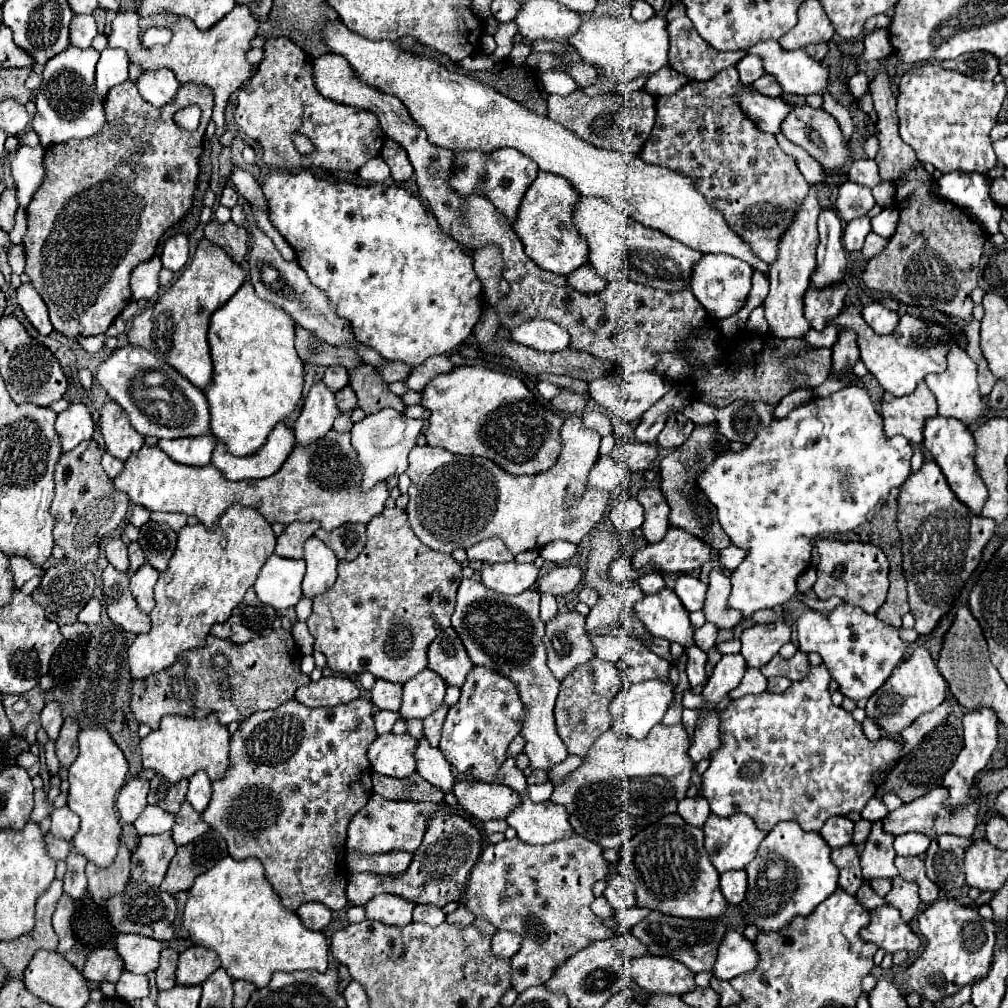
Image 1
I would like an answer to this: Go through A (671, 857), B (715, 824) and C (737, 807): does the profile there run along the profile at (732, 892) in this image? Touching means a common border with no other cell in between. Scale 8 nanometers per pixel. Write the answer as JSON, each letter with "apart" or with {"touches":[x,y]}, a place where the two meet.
{"A":{"touches":[721,890]},"B":{"touches":[732,870]},"C":"apart"}

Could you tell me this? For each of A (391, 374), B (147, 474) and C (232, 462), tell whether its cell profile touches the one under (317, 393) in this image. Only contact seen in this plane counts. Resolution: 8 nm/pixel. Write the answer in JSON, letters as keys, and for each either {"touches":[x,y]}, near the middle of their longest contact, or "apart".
{"A":"apart","B":{"touches":[314,441]},"C":{"touches":[294,436]}}

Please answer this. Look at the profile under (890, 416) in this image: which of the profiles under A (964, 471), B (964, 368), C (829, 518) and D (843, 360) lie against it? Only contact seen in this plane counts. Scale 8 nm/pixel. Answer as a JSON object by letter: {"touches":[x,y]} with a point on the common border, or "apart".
{"A":{"touches":[922,427]},"B":{"touches":[933,395]},"C":{"touches":[893,436]},"D":"apart"}

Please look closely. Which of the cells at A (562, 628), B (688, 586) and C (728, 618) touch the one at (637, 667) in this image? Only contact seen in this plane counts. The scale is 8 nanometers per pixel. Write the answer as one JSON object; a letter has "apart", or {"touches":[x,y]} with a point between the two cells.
{"A":{"touches":[593,646]},"B":"apart","C":"apart"}

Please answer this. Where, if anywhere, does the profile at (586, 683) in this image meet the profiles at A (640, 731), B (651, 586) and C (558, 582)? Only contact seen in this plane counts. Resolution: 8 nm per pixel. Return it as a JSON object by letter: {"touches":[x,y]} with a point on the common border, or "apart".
{"A":{"touches":[612,701]},"B":"apart","C":"apart"}

